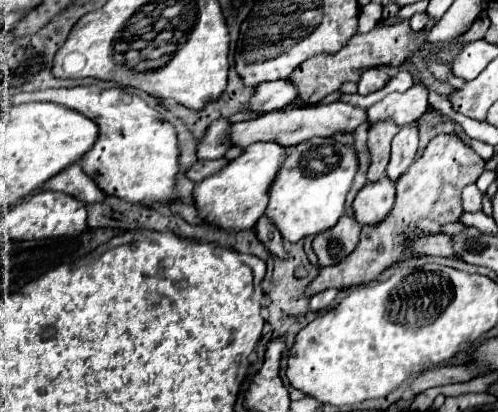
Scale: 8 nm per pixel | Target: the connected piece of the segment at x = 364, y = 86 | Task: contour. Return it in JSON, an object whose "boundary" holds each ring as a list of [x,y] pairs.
{"boundary":[[[370,69],[362,75],[362,79],[358,81],[358,93],[360,95],[368,95],[374,93],[378,89],[382,89],[386,83],[390,81],[390,77],[382,71],[382,69]]]}

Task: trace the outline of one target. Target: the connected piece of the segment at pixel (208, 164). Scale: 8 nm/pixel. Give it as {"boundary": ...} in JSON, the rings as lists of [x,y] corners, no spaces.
{"boundary":[[[216,159],[216,161],[198,161],[192,169],[188,169],[188,177],[192,179],[192,181],[196,181],[196,183],[200,183],[200,181],[204,181],[206,177],[210,177],[210,175],[216,175],[216,171],[222,171],[222,167],[226,167],[230,161],[228,159]]]}

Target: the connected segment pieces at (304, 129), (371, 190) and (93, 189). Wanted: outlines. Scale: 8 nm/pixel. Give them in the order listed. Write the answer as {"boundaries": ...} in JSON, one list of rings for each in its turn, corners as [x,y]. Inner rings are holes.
{"boundaries":[[[[330,103],[330,105],[318,105],[318,107],[304,107],[304,109],[296,109],[296,107],[284,107],[278,111],[270,111],[254,121],[244,121],[244,123],[234,123],[232,127],[232,143],[238,147],[248,147],[256,141],[280,141],[282,145],[298,145],[302,141],[308,141],[312,137],[332,137],[336,133],[354,133],[360,125],[370,125],[368,121],[368,111],[358,107],[358,105],[350,105],[350,103]]],[[[386,175],[376,183],[364,185],[354,199],[356,221],[360,225],[372,225],[376,221],[382,221],[388,215],[388,209],[392,209],[394,189],[394,181]]],[[[80,165],[64,169],[64,173],[52,177],[52,181],[48,181],[48,185],[42,185],[42,189],[68,193],[82,203],[100,203],[106,199],[106,193],[96,185],[96,181],[92,181],[92,177],[84,173]]]]}

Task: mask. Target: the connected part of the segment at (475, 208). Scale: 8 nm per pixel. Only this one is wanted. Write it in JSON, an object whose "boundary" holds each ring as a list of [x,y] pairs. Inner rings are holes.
{"boundary":[[[468,185],[462,193],[462,203],[468,213],[480,213],[482,211],[482,191],[476,185]]]}

